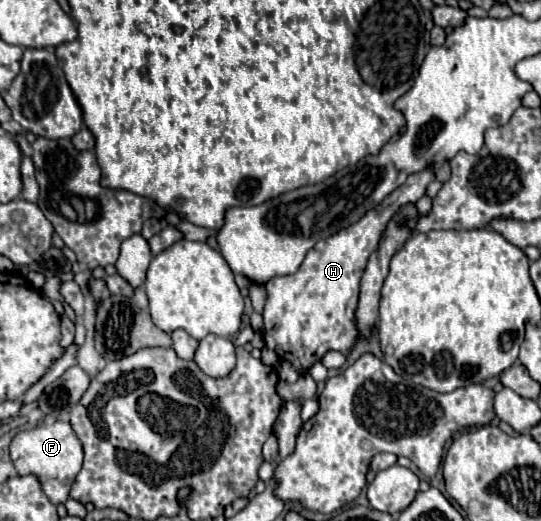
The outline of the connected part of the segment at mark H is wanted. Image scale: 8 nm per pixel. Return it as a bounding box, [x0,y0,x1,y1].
[263,168,435,376]

